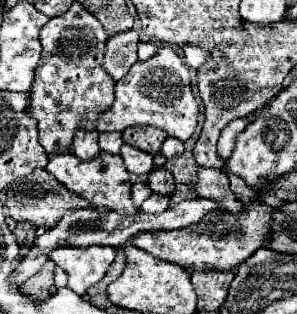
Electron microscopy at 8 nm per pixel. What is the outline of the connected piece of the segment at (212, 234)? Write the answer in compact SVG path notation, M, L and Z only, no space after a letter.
M256 205L256 207L248 207L242 219L234 219L230 213L226 213L226 219L222 219L222 223L198 223L174 231L148 231L136 235L132 239L132 245L148 251L158 259L174 261L182 267L192 267L198 271L232 269L238 263L244 263L248 257L252 257L260 247L266 247L270 243L270 235L272 235L270 229L274 221L272 215L274 215L272 207Z

